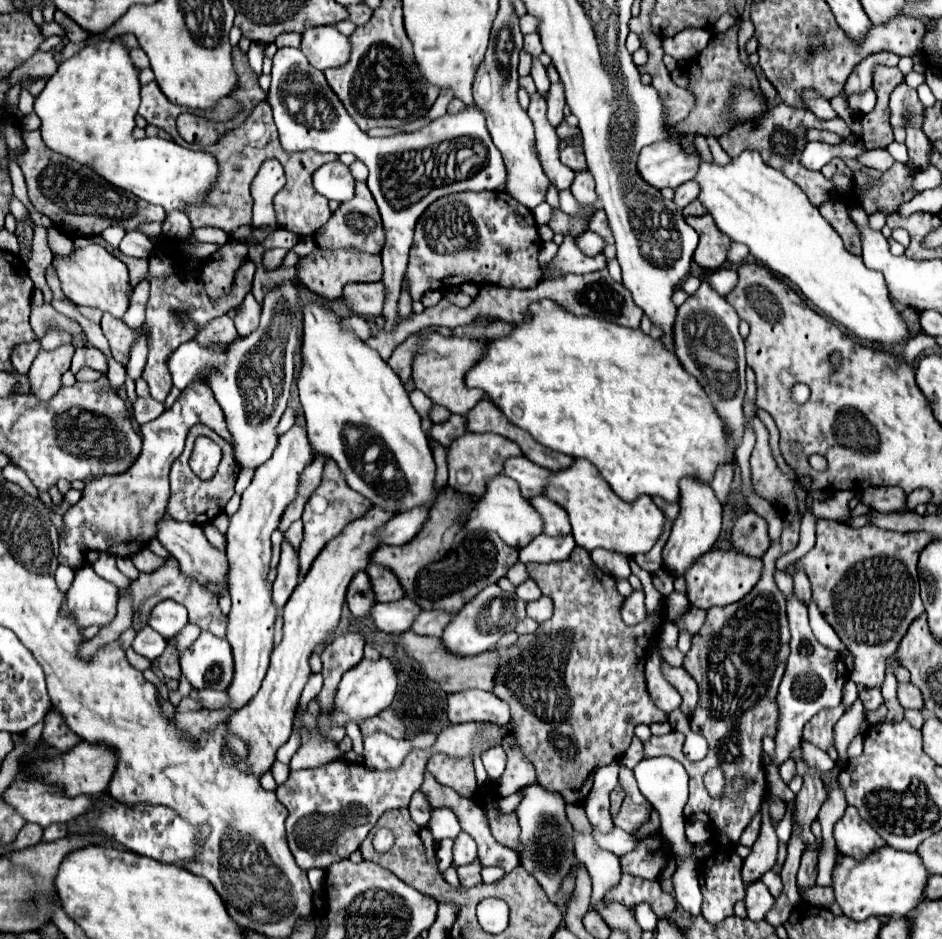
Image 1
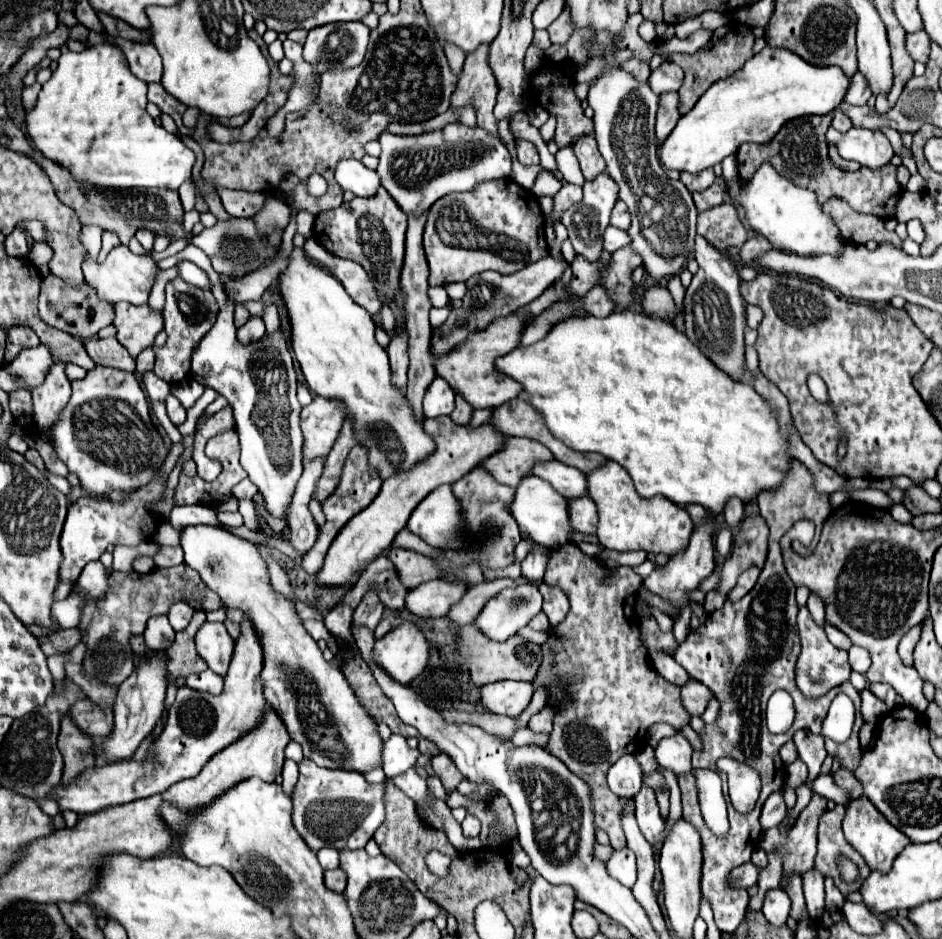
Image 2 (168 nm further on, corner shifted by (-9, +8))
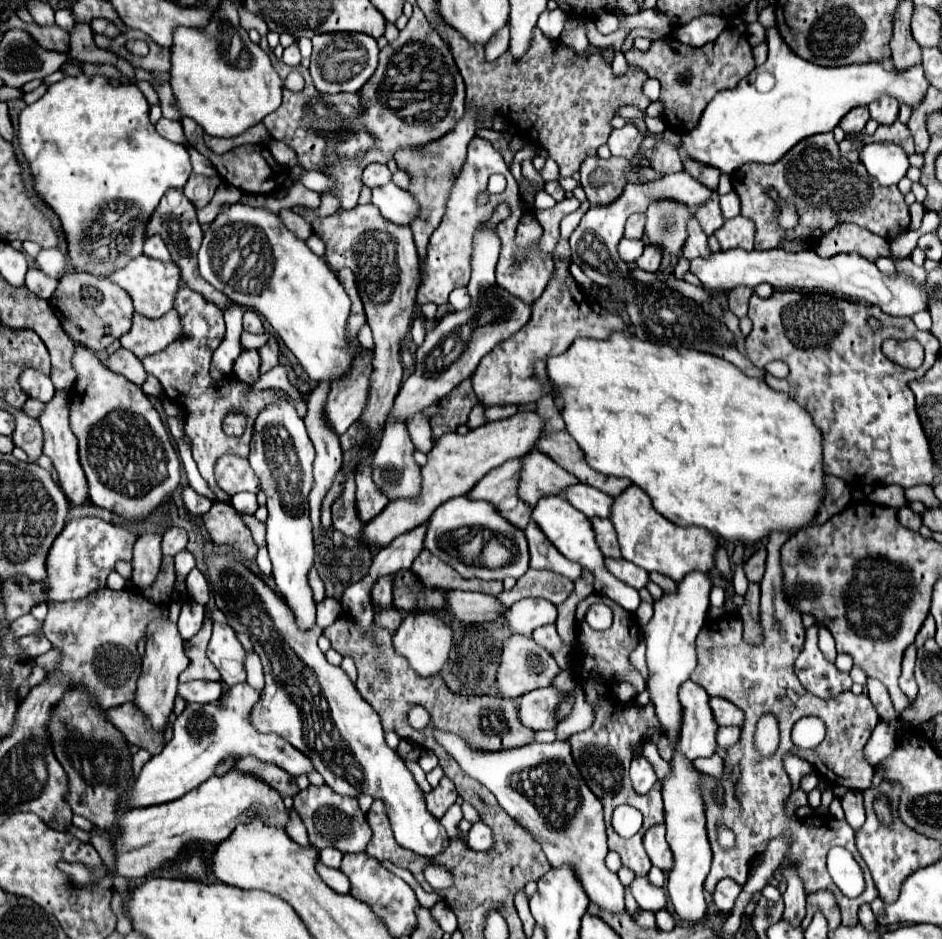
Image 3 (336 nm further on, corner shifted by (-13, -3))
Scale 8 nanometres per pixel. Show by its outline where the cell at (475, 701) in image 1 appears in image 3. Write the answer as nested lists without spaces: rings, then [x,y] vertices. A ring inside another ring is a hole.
[[[547,687],[535,689],[521,695],[521,703],[517,707],[517,717],[521,723],[533,731],[537,729],[555,729],[555,709],[563,701],[563,693]]]

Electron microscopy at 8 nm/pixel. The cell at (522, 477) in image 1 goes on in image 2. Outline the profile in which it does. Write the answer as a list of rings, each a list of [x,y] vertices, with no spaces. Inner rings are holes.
[[[557,460],[541,462],[533,468],[533,474],[547,480],[565,498],[573,500],[573,498],[587,496],[587,476],[573,466],[561,464]]]

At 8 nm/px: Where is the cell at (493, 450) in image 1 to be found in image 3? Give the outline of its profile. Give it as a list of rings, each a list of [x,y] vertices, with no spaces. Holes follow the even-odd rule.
[[[533,449],[521,457],[519,497],[527,505],[535,505],[545,495],[559,495],[565,487],[579,483],[575,475],[553,463],[545,453]]]

